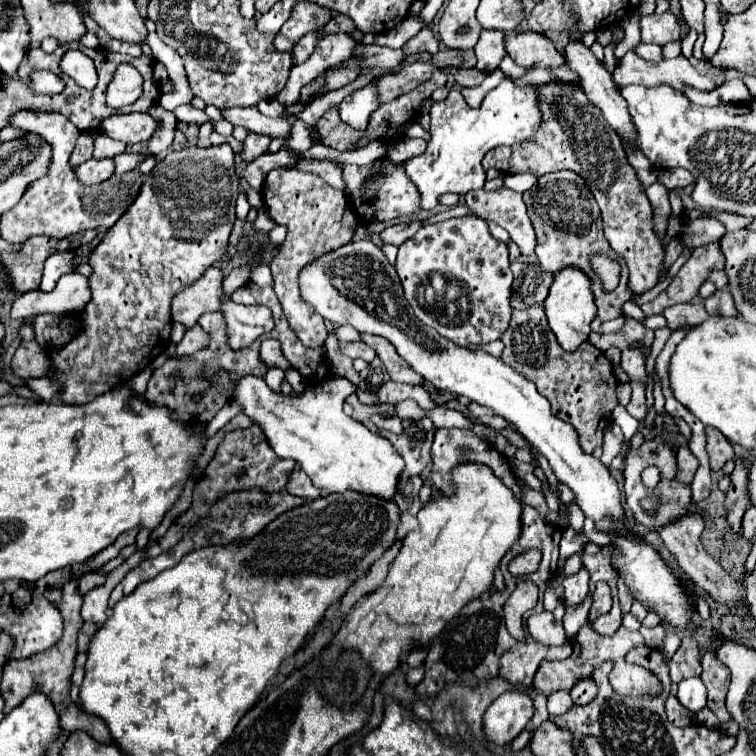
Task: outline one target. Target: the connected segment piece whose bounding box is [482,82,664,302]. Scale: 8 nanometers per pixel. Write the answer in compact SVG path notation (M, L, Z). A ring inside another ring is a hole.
M554 82L542 84L540 86L540 110L544 114L544 122L542 122L540 130L536 132L536 136L532 140L528 140L524 144L516 144L516 146L498 146L498 148L494 148L492 152L488 152L488 156L484 156L482 166L486 170L496 168L502 174L532 172L536 176L542 176L542 174L558 172L558 170L572 170L572 172L580 174L588 182L600 210L602 210L604 234L606 234L612 250L626 260L626 266L628 266L628 272L630 272L628 288L630 288L630 292L634 292L630 300L634 302L636 298L640 298L644 292L648 292L650 288L654 288L658 284L660 266L662 266L662 258L664 258L664 248L660 246L660 242L656 240L656 236L652 232L652 206L650 206L646 194L640 190L636 172L628 164L624 146L622 146L620 138L616 136L616 132L608 126L608 122L600 114L600 110L592 108L592 104L584 96L582 88L578 88L578 86L560 88ZM568 94L572 94L572 104L576 108L574 112L568 112Z

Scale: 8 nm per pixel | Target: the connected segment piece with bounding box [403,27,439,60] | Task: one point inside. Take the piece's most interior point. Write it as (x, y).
(424, 41)

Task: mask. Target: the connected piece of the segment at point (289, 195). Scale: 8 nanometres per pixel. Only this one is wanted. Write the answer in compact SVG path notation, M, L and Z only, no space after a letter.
M274 168L268 174L262 194L264 194L264 204L268 206L268 212L276 220L276 224L288 226L288 236L282 242L278 256L270 262L270 270L274 276L274 292L284 308L284 314L286 314L292 330L300 338L300 342L308 348L322 348L324 340L328 336L328 330L324 326L324 318L300 298L298 272L308 262L318 258L320 254L330 252L330 250L340 248L350 242L354 230L344 228L340 224L342 212L346 208L346 196L342 190L330 188L316 174L290 172L286 168Z

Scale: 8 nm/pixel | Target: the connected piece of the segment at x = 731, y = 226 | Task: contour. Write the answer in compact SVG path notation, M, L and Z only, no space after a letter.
M724 211L711 212L710 217L720 220L727 231L737 231L748 226L754 218L731 214Z

